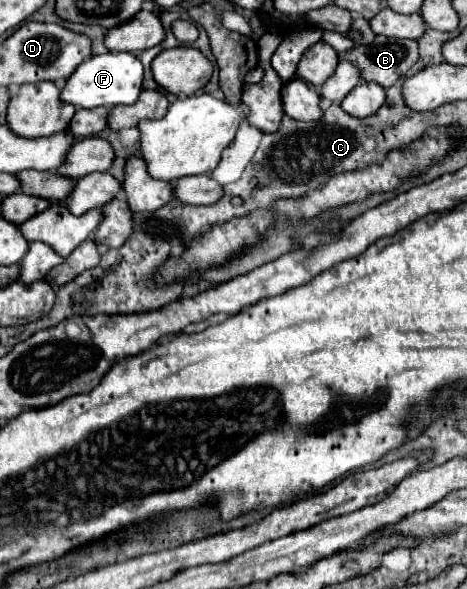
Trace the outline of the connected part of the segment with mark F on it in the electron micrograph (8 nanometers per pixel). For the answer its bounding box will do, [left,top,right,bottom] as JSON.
[61,51,143,109]

